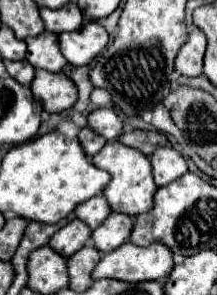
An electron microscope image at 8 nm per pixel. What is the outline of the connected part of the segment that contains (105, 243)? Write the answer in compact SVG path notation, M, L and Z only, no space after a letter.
M110 213L108 219L92 231L92 241L96 249L110 253L128 241L128 233L132 233L132 217L126 213Z

